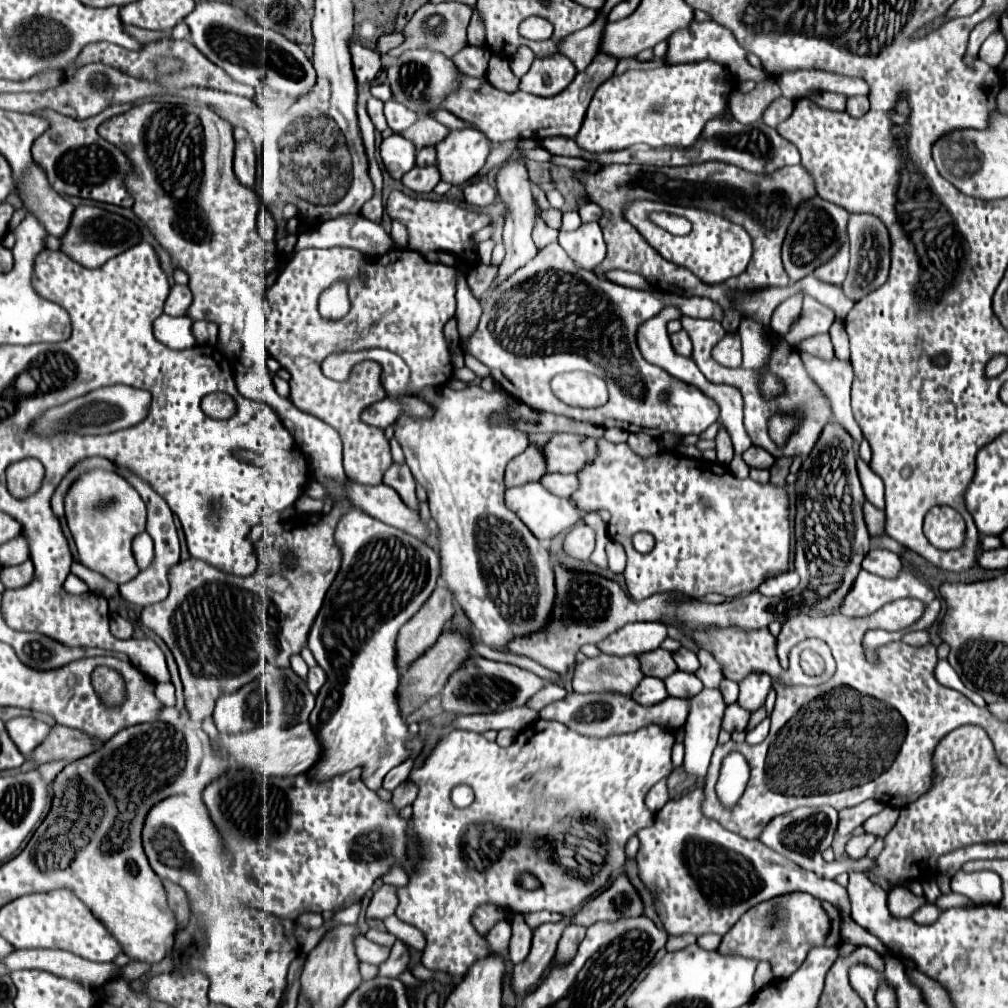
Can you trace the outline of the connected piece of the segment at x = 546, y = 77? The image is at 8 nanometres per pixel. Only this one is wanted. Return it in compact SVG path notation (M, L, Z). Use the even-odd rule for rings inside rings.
M553 54L539 58L531 64L529 72L521 78L521 90L539 96L555 96L569 86L577 70L569 58L563 54Z

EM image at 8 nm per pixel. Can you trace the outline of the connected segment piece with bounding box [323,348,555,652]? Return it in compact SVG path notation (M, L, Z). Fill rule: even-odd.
M381 348L331 354L323 362L323 372L327 378L346 381L347 364L363 360L373 360L381 366L381 386L387 398L399 400L415 396L435 408L433 418L399 416L397 422L393 422L395 438L403 448L413 478L427 490L431 516L439 528L437 540L443 580L475 626L479 640L495 650L507 652L507 644L513 638L543 630L543 626L551 622L551 610L555 606L555 572L549 552L541 548L529 528L503 506L505 466L529 446L527 434L487 424L491 412L503 412L507 406L501 390L485 392L469 384L463 390L443 386L409 394L409 370L405 362L397 354Z

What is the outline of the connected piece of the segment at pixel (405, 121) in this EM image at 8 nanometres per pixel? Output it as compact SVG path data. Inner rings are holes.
M387 100L383 112L385 112L387 124L389 124L389 128L391 128L393 132L405 130L407 126L411 126L411 122L415 122L415 120L419 118L415 112L407 110L405 106L401 106L401 104L395 102L395 100Z

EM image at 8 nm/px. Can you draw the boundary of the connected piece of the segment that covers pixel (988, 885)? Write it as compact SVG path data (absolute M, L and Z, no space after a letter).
M963 872L953 876L953 892L965 894L975 904L999 904L1003 898L1001 878L995 872Z

